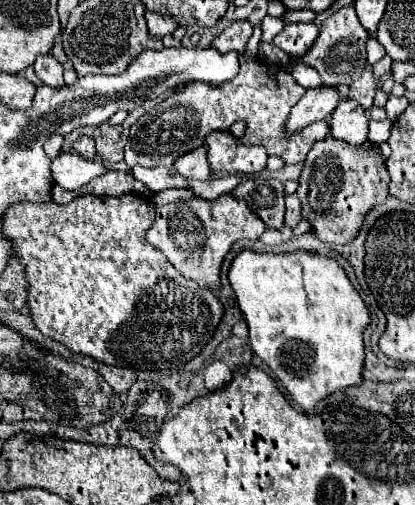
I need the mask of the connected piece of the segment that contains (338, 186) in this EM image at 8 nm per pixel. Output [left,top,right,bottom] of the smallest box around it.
[297,138,389,244]

